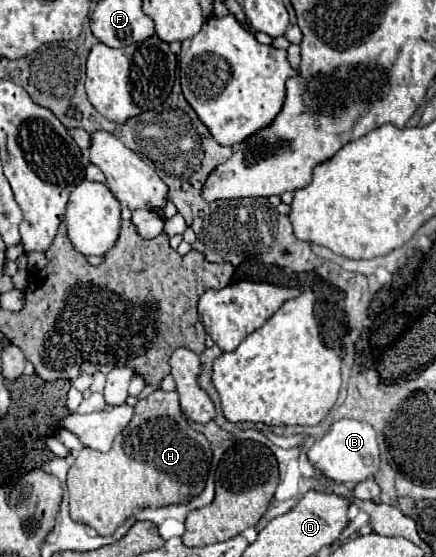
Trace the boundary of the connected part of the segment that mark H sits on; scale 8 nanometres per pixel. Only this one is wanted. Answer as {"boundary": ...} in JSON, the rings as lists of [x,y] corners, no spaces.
{"boundary":[[[154,390],[150,396],[138,400],[138,404],[134,406],[134,418],[132,422],[124,428],[122,434],[116,436],[114,440],[114,446],[108,450],[108,452],[96,452],[92,448],[84,448],[80,450],[80,454],[76,456],[70,472],[68,472],[68,494],[70,494],[70,516],[74,522],[82,522],[86,526],[92,526],[100,536],[112,536],[116,532],[118,526],[122,526],[138,508],[160,508],[160,506],[168,506],[168,504],[180,504],[180,502],[190,502],[192,498],[196,498],[202,490],[204,490],[204,484],[206,484],[206,478],[208,478],[208,468],[210,468],[210,460],[212,460],[212,450],[210,450],[210,444],[206,440],[204,434],[196,432],[188,420],[182,416],[182,410],[180,410],[180,404],[178,404],[178,392],[164,392],[164,390]]]}

